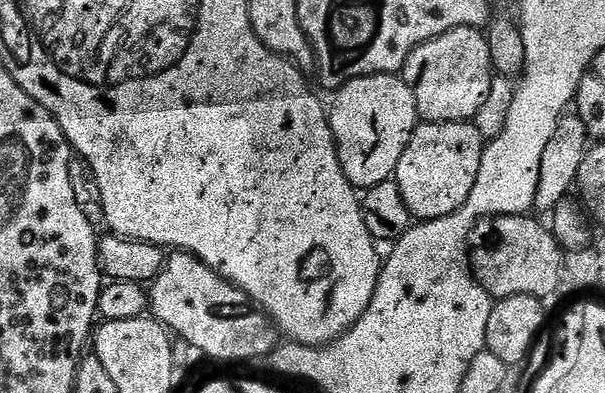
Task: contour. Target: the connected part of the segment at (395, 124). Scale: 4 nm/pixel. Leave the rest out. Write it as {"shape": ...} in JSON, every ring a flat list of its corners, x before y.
{"shape":[[397,73,364,75,336,88,334,95,337,96,333,99,333,107,331,103,328,108,329,124,337,142,339,165,343,165,347,181,351,181,351,185,358,189,368,189,380,183,390,182,396,176,399,157,403,157,403,149,407,149,413,130,417,128,419,122,412,86]]}

